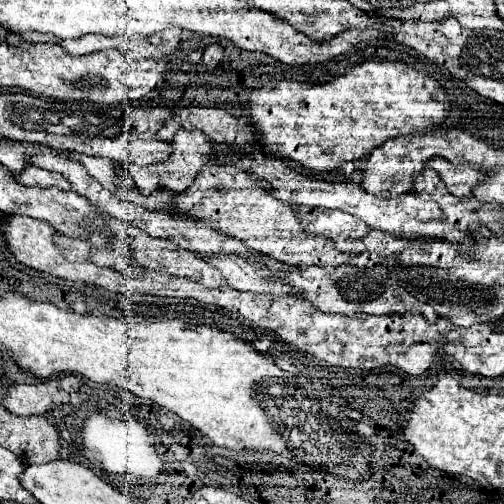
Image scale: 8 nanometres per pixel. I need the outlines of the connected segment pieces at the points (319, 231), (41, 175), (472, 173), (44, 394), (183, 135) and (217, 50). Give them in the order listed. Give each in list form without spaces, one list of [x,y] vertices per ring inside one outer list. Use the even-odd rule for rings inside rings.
[[[325,210],[309,223],[303,222],[299,214],[299,220],[301,220],[301,230],[305,230],[307,234],[317,234],[317,236],[335,240],[337,250],[341,250],[349,256],[365,250],[361,238],[367,234],[369,226],[361,220],[351,218],[345,212]]]
[[[31,166],[27,168],[21,176],[15,174],[13,176],[15,180],[23,182],[23,184],[29,184],[29,186],[41,186],[41,188],[59,188],[59,190],[71,190],[71,184],[69,180],[63,176],[63,174],[57,174],[57,172],[49,172],[49,170],[43,170],[43,168],[37,168],[37,166]]]
[[[431,158],[425,162],[425,168],[431,168],[439,174],[439,178],[445,182],[447,190],[457,198],[469,198],[471,188],[487,174],[485,168],[473,168],[471,164],[459,164],[453,168],[453,164],[445,158]]]
[[[63,376],[59,380],[47,380],[39,384],[19,384],[7,388],[7,410],[17,416],[45,414],[57,406],[69,404],[69,394],[77,392],[81,382],[77,376]]]
[[[179,130],[173,140],[173,154],[165,162],[157,162],[151,166],[135,166],[135,164],[123,164],[123,168],[133,176],[137,182],[137,188],[143,192],[155,192],[155,190],[171,190],[175,194],[185,192],[193,180],[203,172],[203,166],[211,162],[215,156],[215,150],[211,146],[211,140],[199,132],[199,130]]]
[[[211,44],[205,52],[203,52],[203,64],[207,66],[217,66],[223,58],[223,48],[219,44]]]

